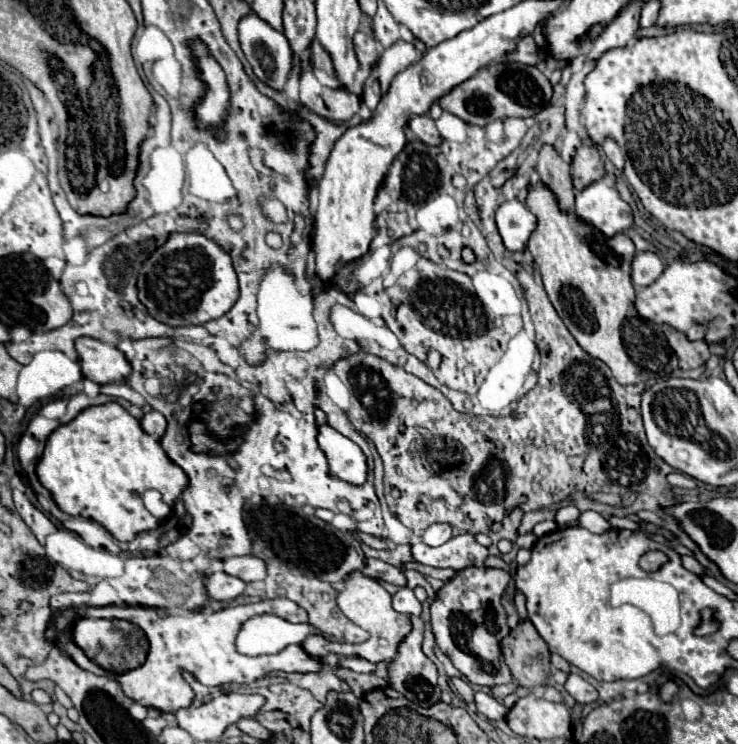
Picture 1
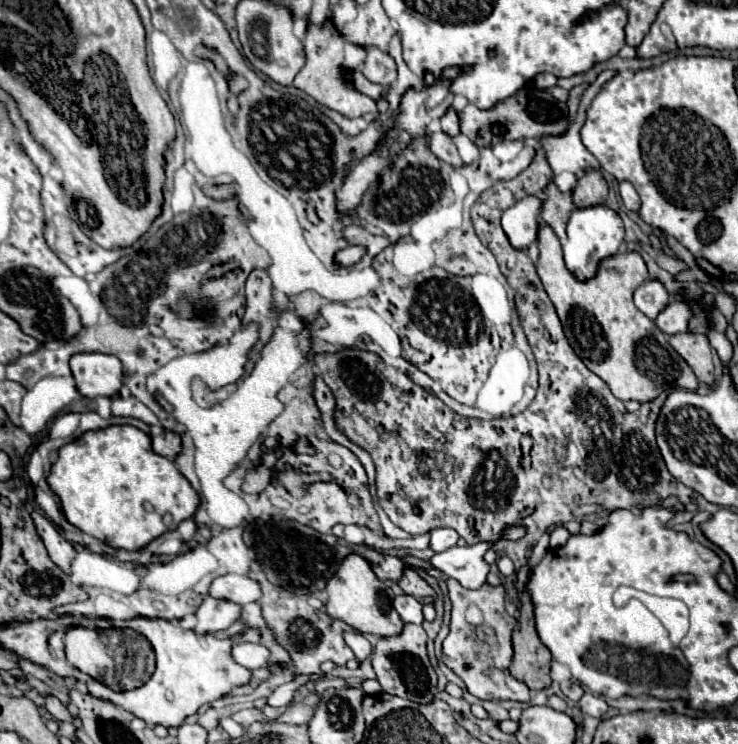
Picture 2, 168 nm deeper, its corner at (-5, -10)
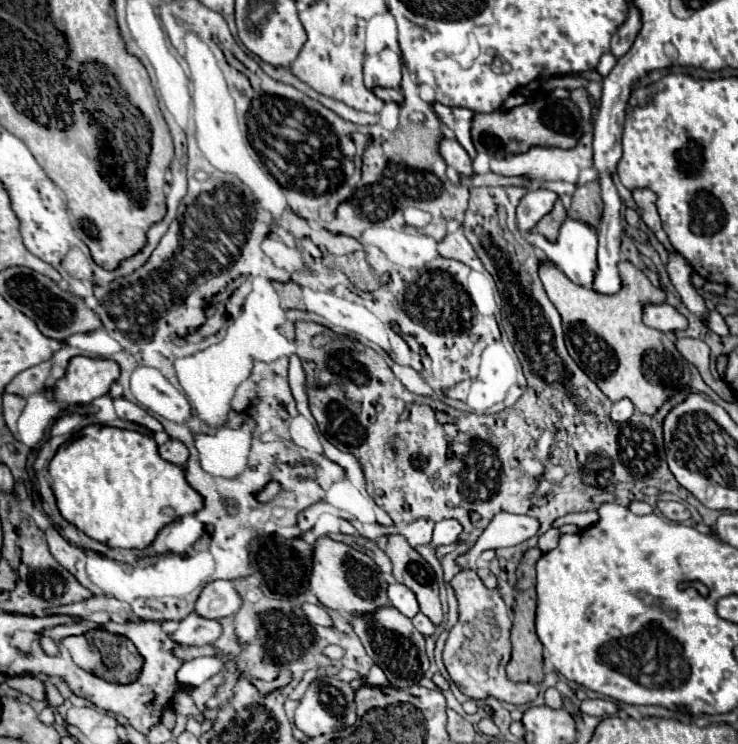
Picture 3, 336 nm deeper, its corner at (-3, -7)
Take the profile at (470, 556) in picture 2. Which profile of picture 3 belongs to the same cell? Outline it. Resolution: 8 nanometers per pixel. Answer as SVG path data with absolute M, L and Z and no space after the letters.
M498 513L486 531L480 535L476 545L458 557L458 563L464 569L478 569L478 557L486 549L500 549L524 543L526 539L534 537L540 529L540 521L528 515L512 515L512 513Z

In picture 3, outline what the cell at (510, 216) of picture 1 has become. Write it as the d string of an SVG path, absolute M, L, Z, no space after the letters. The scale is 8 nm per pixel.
M536 189L536 191L526 193L518 205L518 211L516 211L518 229L522 233L534 229L534 225L544 215L548 215L548 211L552 211L552 205L556 199L558 199L558 195L554 191L548 191L548 189Z

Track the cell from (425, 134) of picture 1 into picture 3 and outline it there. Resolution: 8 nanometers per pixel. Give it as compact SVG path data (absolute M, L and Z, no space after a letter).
M442 139L442 143L440 143L440 155L462 177L470 177L474 173L472 171L472 159L468 157L468 153L464 151L464 147L456 139Z

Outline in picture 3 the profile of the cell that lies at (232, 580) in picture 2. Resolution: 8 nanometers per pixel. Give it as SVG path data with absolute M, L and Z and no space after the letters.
M212 581L202 589L194 611L206 619L222 619L236 613L240 605L242 599L232 587L232 581Z

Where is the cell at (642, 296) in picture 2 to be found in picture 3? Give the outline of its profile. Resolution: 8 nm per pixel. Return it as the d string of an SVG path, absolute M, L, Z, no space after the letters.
M668 303L662 305L646 305L644 307L644 323L652 329L664 331L664 333L678 333L688 329L688 321L684 315L680 315L674 307Z

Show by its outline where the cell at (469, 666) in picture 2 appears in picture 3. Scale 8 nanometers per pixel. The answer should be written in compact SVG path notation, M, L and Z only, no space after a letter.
M460 571L450 585L458 599L458 623L452 627L446 647L444 665L456 687L470 699L496 697L500 701L522 705L536 699L538 691L528 683L512 683L506 679L506 665L510 661L510 627L512 619L498 589L486 589L476 571Z

